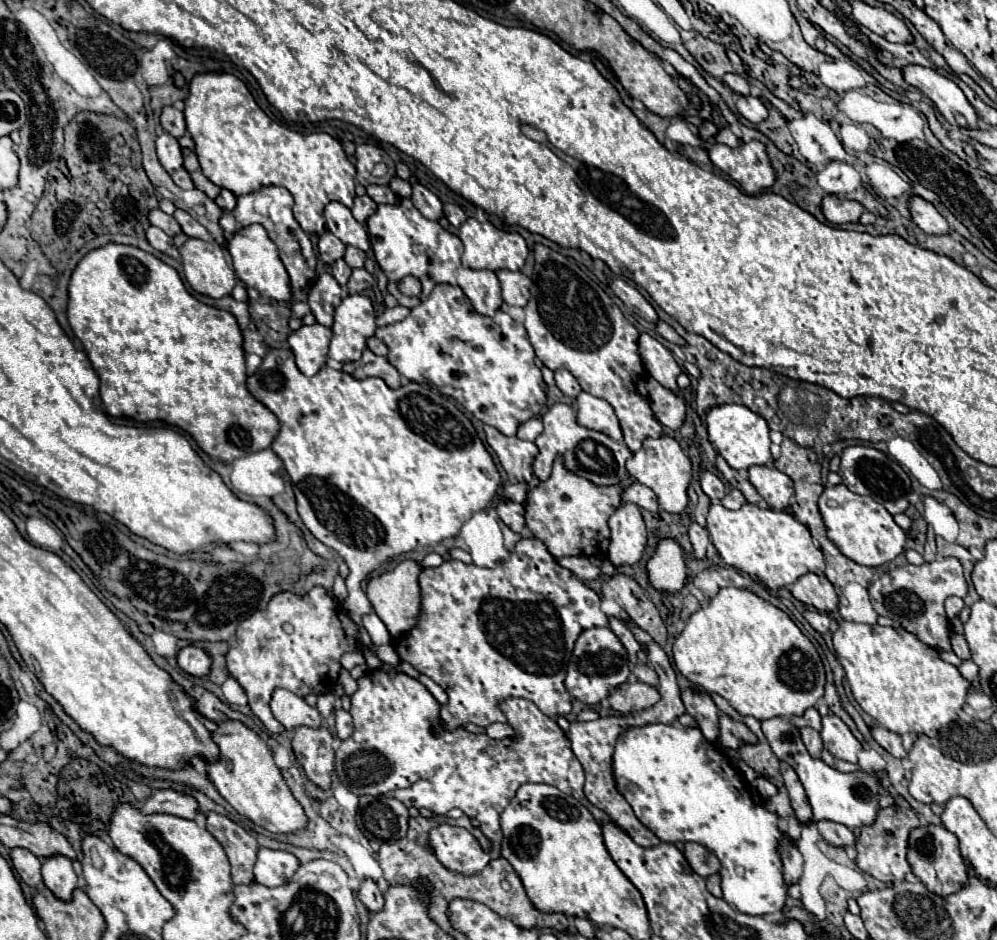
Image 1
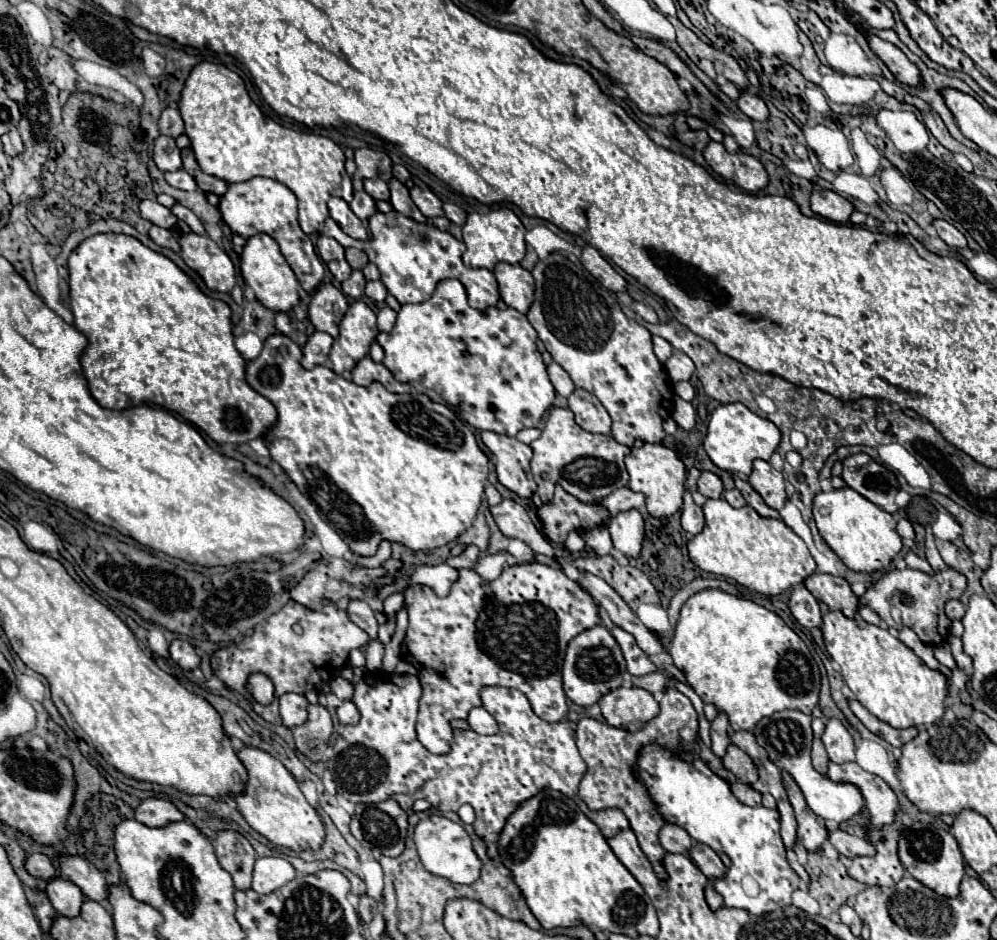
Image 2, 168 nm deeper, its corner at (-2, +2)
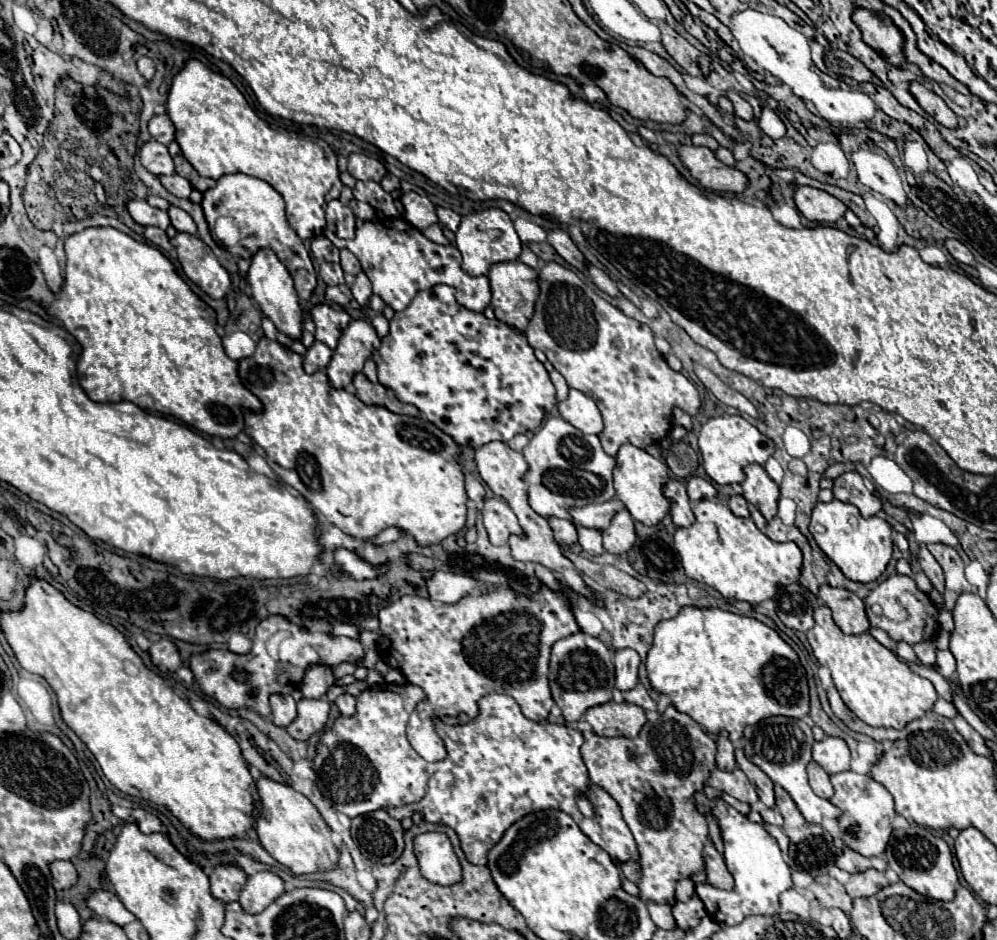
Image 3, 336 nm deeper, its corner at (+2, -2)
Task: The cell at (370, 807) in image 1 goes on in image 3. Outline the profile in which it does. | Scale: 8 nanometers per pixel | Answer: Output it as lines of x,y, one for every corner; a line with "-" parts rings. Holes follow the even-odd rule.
385,809
359,815
351,821
351,837
365,857
389,865
403,853
403,827

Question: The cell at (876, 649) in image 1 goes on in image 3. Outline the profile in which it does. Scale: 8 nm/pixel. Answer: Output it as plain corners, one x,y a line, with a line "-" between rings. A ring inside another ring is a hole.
821,605
813,611
815,625
807,631
807,641
815,659
831,671
835,689
843,703
867,725
903,729
909,721
923,717
937,701
931,681
915,675
887,647
877,643
869,633
845,635
833,621
829,607

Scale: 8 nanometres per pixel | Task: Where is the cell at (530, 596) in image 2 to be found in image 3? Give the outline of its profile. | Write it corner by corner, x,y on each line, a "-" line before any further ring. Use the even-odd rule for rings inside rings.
499,587
487,595
481,593
475,597
463,597
455,605
433,603
419,595
403,595
399,601
381,609
379,621
379,633
389,639
389,657
395,659
407,683
419,685
427,695
427,701
415,707
407,723
407,739
425,761
441,761
447,755
439,735
433,729
431,717
467,713
475,719
479,715
477,701
489,693
505,693
513,697
525,717
545,723
551,707
555,705
547,681
551,645
579,631
573,611
563,603
563,597
547,587
541,587
541,591
531,597
519,597
511,589

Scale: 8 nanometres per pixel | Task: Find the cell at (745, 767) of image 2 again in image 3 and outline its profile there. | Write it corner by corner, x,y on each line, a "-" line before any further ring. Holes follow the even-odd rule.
715,769
709,777
709,785
743,801
743,803
749,803
749,805
755,805
759,801
753,785
749,783
747,775
741,769
735,769
735,771

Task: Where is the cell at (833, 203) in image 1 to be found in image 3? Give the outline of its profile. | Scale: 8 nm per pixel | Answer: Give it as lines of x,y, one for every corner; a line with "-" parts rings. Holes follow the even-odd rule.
801,185
795,189
795,205
809,219
817,223
835,223
843,217
847,207
833,195
821,189
813,189
809,185

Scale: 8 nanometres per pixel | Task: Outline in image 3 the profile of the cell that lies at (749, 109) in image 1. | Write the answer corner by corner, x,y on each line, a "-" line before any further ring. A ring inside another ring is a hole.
727,91
725,95
727,95
727,99
731,99
737,117
741,117
741,119
745,119
745,121
751,121
751,119
753,119
753,109
751,109
751,105
749,105
739,93
735,93
735,91

